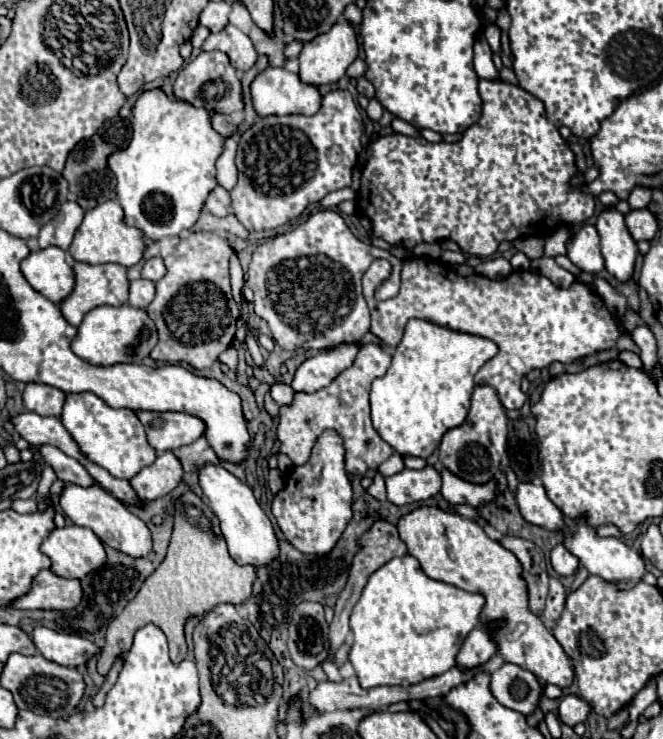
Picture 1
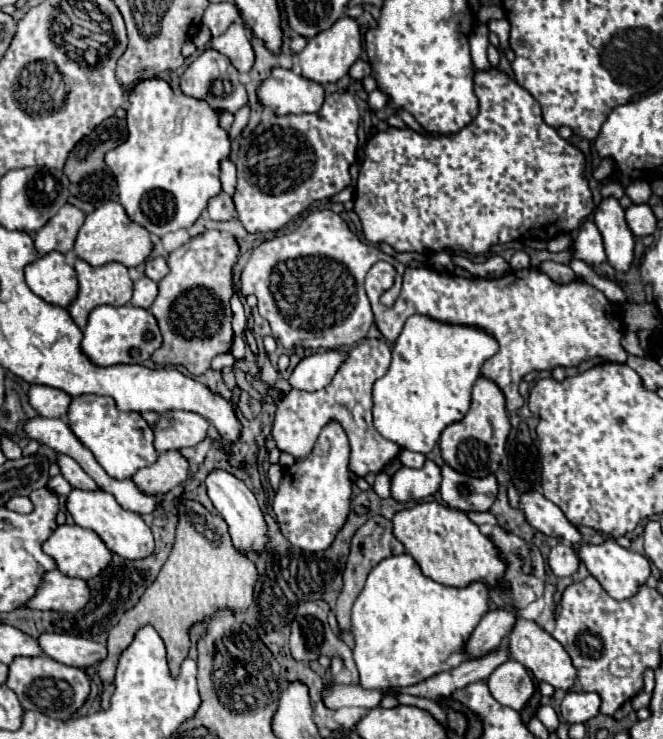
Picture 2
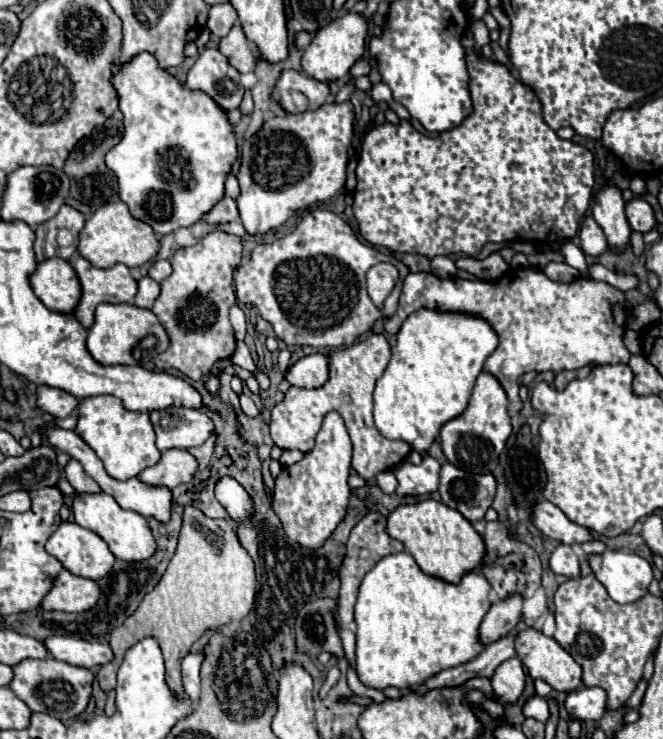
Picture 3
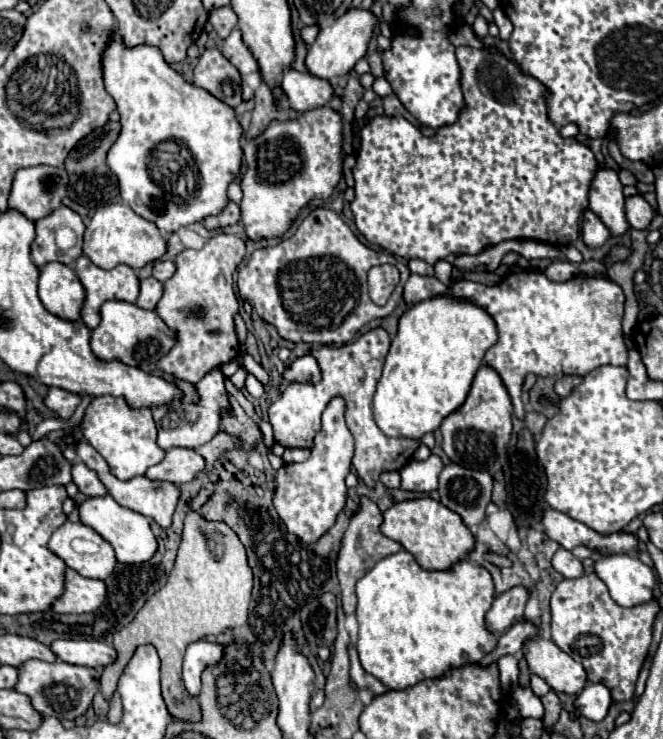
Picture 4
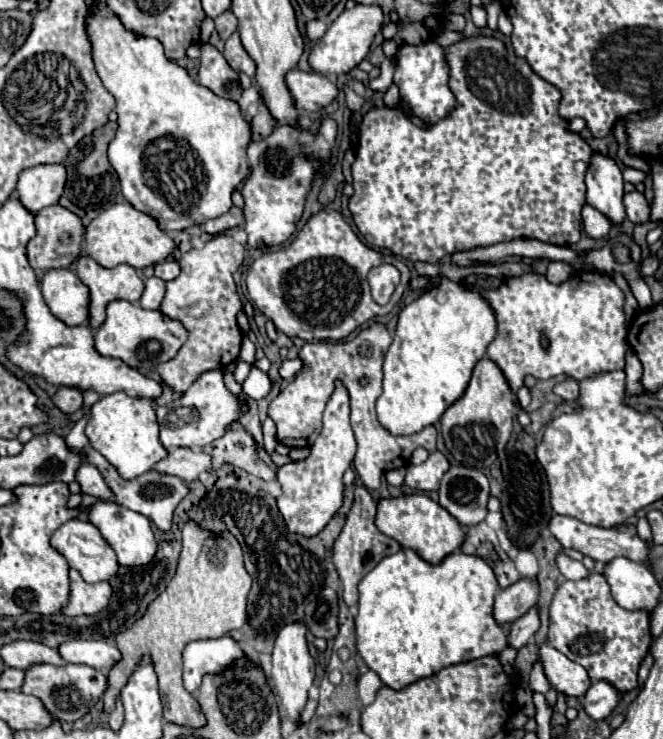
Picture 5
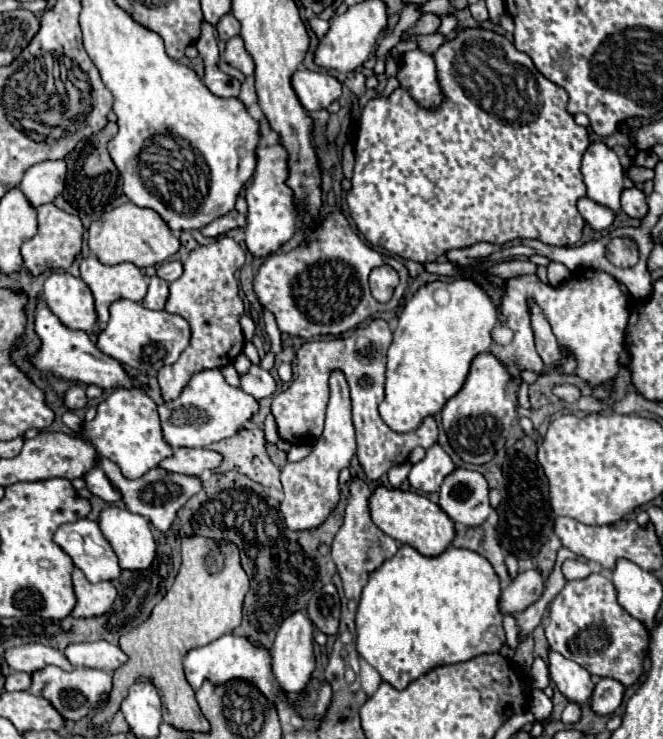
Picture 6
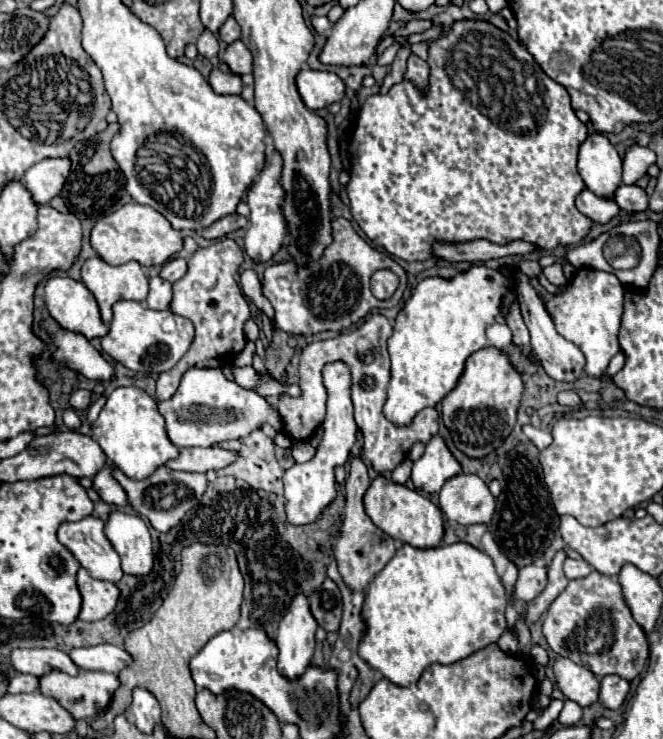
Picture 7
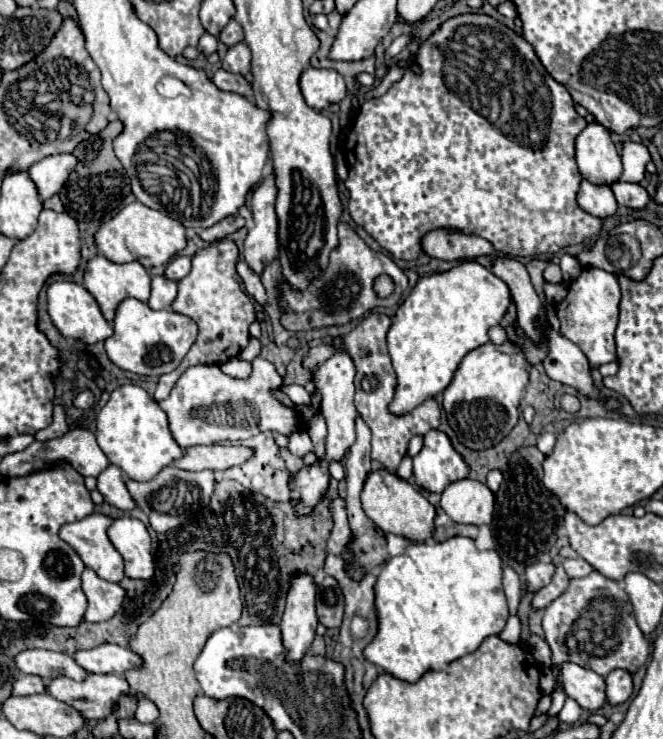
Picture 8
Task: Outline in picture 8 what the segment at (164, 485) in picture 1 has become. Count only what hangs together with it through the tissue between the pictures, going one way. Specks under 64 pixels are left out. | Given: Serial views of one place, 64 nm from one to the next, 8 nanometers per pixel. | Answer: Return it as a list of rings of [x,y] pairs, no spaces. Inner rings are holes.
[[[192,446],[184,450],[182,460],[174,460],[174,466],[182,470],[228,470],[246,462],[250,454],[252,450],[244,446]]]

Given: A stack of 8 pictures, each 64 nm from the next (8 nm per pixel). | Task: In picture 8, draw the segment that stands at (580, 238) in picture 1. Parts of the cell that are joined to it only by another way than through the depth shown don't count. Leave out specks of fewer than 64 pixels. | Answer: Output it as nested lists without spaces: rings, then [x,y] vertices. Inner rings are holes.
[[[582,180],[578,192],[578,206],[596,218],[608,218],[616,212],[618,202],[608,186],[594,186],[588,180]]]

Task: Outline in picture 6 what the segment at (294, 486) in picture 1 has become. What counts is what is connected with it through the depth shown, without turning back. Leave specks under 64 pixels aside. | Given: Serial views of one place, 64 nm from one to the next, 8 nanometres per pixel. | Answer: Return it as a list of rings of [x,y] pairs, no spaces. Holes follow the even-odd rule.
[[[334,372],[330,376],[330,402],[326,410],[326,424],[324,424],[322,436],[314,442],[312,452],[304,460],[286,464],[280,472],[282,490],[284,490],[280,512],[288,528],[314,530],[330,516],[330,512],[340,502],[340,488],[338,488],[340,470],[350,466],[350,460],[354,454],[356,454],[356,438],[354,438],[354,426],[352,426],[348,382],[342,372]]]

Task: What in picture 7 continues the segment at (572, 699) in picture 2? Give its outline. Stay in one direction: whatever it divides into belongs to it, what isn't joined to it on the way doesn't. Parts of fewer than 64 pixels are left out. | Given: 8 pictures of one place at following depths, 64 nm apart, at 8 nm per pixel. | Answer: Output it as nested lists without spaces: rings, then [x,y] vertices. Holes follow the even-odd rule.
[[[604,676],[600,680],[600,694],[598,702],[608,710],[618,710],[622,702],[626,700],[626,694],[630,690],[630,684],[622,680],[620,676]]]

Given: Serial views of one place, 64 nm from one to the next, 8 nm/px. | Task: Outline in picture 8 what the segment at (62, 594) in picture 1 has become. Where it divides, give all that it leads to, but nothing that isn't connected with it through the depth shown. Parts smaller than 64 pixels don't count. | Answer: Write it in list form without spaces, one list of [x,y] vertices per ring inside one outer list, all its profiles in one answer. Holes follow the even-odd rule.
[[[84,568],[82,572],[82,590],[88,600],[88,608],[84,612],[86,622],[104,622],[112,618],[126,596],[118,584],[98,578],[90,568]]]

